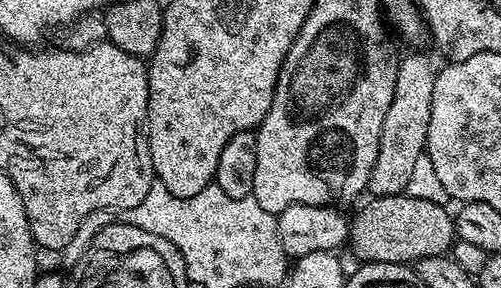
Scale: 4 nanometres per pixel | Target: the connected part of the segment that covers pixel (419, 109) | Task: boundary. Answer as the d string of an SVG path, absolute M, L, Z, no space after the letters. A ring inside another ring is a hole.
M413 53L410 57L402 56L398 60L395 95L383 119L383 131L379 135L379 155L375 159L375 167L371 167L367 186L372 196L386 197L408 190L416 161L426 156L427 123L431 123L431 95L436 78L435 65L421 53Z

